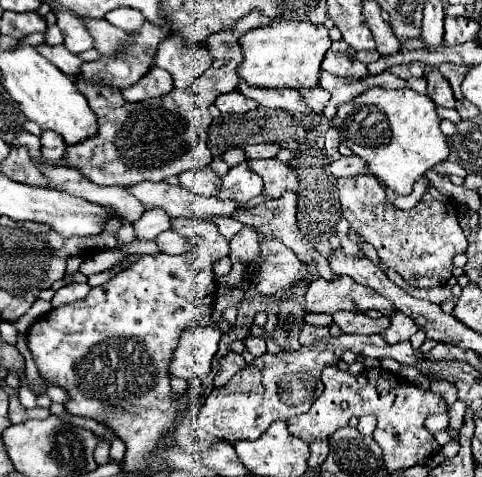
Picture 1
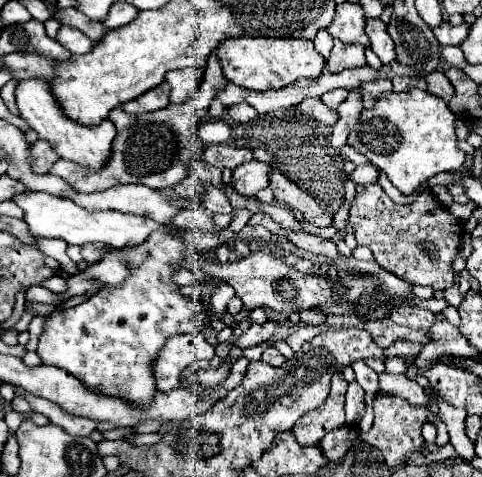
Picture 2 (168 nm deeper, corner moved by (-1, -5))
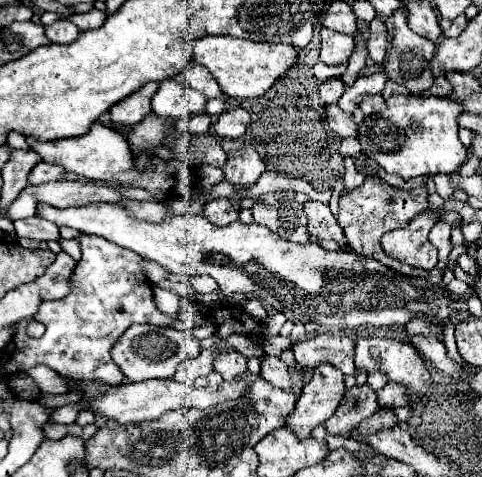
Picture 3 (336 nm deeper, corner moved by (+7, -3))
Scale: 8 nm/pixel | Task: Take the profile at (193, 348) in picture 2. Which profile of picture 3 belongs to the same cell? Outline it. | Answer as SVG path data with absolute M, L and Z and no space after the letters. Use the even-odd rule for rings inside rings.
M132 325L112 347L112 359L126 375L126 381L138 383L146 379L170 379L174 369L188 359L200 355L200 341L174 327L154 327L154 325Z

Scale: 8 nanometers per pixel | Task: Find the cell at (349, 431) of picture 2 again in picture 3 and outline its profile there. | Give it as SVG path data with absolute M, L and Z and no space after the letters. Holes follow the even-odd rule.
M354 385L352 389L346 389L336 413L324 423L324 427L330 435L344 435L378 409L380 405L376 401L376 393L368 385Z

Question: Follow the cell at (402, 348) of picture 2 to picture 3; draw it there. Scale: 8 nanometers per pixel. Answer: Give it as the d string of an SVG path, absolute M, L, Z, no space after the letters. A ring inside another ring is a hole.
M382 337L382 339L358 339L356 341L356 367L364 367L366 371L382 371L388 375L390 381L396 381L396 383L402 383L402 385L412 385L410 389L410 395L418 393L418 395L424 395L428 385L430 385L430 375L424 367L424 361L422 357L418 355L418 351L406 343L406 341L400 341L400 339L388 339L388 337Z

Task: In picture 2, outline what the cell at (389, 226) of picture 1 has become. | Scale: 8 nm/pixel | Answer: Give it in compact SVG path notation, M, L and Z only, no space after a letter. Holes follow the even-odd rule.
M378 183L358 185L356 197L350 205L350 227L354 229L358 245L364 245L372 251L378 265L396 277L412 285L430 285L436 291L444 291L454 283L452 261L458 253L462 239L460 221L436 201L430 191L422 191L412 203L398 205L394 203ZM430 241L436 245L438 261L428 259L418 243Z

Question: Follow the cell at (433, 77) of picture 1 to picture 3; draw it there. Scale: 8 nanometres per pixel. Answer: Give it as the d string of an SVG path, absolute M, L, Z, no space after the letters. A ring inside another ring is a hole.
M446 77L434 79L434 85L428 91L422 91L422 95L436 95L436 97L448 97L452 91L452 85L448 83Z

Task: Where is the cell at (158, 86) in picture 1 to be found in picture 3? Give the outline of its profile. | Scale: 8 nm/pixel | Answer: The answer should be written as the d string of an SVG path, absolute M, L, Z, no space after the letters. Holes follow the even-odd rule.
M146 83L136 93L128 95L120 103L116 103L110 109L110 119L116 123L122 123L122 125L134 125L134 123L142 121L148 113L152 113L150 99L156 93L156 89L158 89L158 83Z

